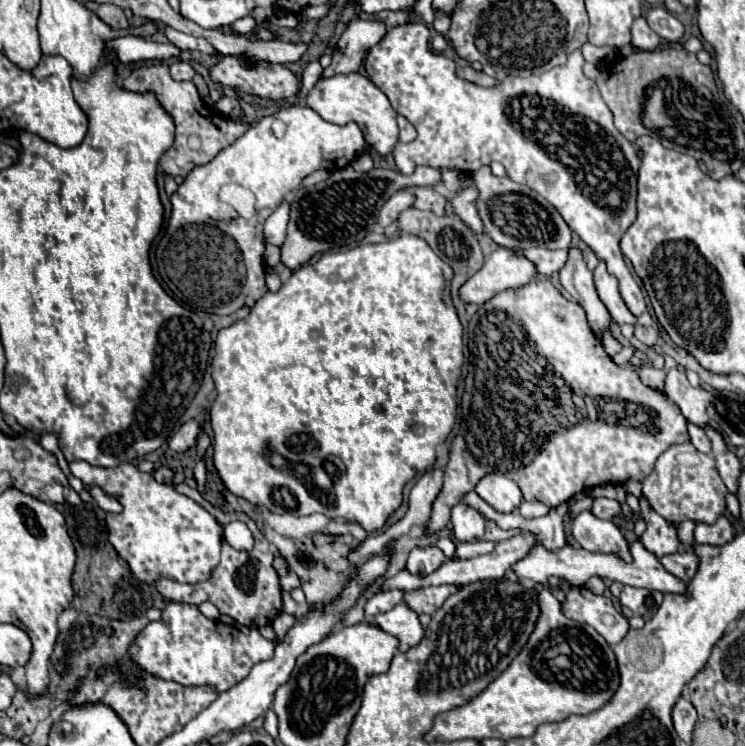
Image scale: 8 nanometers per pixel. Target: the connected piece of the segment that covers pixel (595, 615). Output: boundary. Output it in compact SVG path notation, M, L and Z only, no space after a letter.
M575 587L571 593L567 593L563 613L569 619L591 625L599 635L605 637L609 645L617 645L629 631L627 619L613 607L609 597L593 595L583 587Z

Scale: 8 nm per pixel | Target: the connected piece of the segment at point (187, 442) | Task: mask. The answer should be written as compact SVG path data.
M191 419L191 421L187 421L185 425L181 425L181 429L171 437L169 447L171 447L173 451L183 453L183 451L195 447L195 443L197 443L197 435L199 435L199 423Z

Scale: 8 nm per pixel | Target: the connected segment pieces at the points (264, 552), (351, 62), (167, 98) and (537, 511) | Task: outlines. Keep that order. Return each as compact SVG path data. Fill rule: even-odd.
M179 483L175 485L175 489L191 499L195 499L197 503L201 503L211 515L217 517L217 521L223 521L223 523L229 523L229 521L243 521L253 537L255 537L255 545L251 551L235 551L231 545L223 543L223 553L221 553L221 563L213 569L211 577L203 583L175 583L173 579L157 579L155 581L155 587L157 591L167 597L169 601L185 601L185 603L203 603L203 601L211 601L223 615L229 615L233 617L237 623L241 625L247 625L247 627L263 627L263 625L269 625L279 613L281 613L281 587L279 587L279 577L277 573L273 571L273 553L269 549L269 541L265 539L265 535L257 529L257 525L245 515L245 513L239 513L239 511L223 511L221 507L215 507L211 505L207 499L203 499L199 495L197 489L189 487L187 483Z
M363 19L351 21L335 47L333 63L327 69L323 69L321 79L359 71L363 55L369 51L369 47L377 45L385 37L385 33L387 27L379 21L363 21Z
M143 65L143 67L135 69L127 79L123 79L121 87L127 91L133 91L133 93L151 91L157 97L159 105L173 117L173 123L177 129L175 143L159 159L159 169L169 177L177 177L177 175L185 177L193 167L209 163L221 149L229 147L235 139L239 139L249 129L249 123L243 123L239 119L233 121L223 115L221 115L221 123L215 125L215 121L211 117L213 111L203 105L195 85L191 81L181 81L181 83L173 81L167 65Z
M523 501L521 505L519 505L519 513L525 517L525 519L533 519L533 517L543 517L543 515L547 515L549 513L549 507L547 505L543 505L543 503L539 503L539 501Z

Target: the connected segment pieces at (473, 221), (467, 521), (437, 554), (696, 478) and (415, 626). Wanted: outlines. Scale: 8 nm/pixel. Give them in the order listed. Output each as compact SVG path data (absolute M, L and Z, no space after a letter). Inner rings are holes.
M467 187L467 189L459 191L451 203L455 207L455 213L463 219L463 223L467 223L475 233L483 233L483 221L479 219L479 213L475 207L477 195L479 195L479 191L475 187Z
M459 503L451 509L451 523L453 523L453 535L461 543L483 537L485 519L465 503Z
M415 547L407 559L407 569L411 573L431 573L445 561L439 547Z
M691 443L669 447L659 457L653 473L645 477L641 483L643 495L647 497L649 505L673 525L679 525L687 519L695 523L713 525L723 513L727 513L725 507L727 489L723 479L719 477L719 471L715 469L715 459L711 455L697 451Z
M405 603L395 605L383 615L375 615L375 619L369 619L369 623L397 637L401 653L405 653L409 647L415 647L423 637L423 627L417 619L417 613L413 613Z

